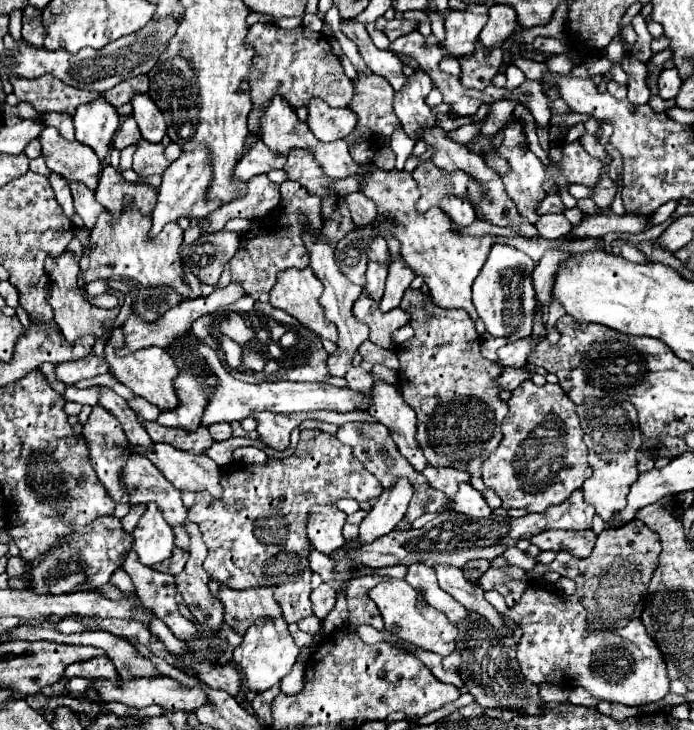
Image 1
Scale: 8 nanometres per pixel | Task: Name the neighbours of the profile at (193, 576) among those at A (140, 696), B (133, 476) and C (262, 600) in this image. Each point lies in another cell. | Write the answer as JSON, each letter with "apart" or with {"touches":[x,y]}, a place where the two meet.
{"A":"apart","B":{"touches":[186,533]},"C":{"touches":[222,608]}}

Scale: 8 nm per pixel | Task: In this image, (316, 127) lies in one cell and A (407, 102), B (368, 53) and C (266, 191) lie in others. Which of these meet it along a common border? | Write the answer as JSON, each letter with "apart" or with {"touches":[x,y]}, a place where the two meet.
{"A":"apart","B":"apart","C":"apart"}

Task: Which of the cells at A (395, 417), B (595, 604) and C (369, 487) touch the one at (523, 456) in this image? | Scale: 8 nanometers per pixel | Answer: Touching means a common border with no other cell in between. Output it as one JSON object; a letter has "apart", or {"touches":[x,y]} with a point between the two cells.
{"A":"apart","B":"apart","C":"apart"}

